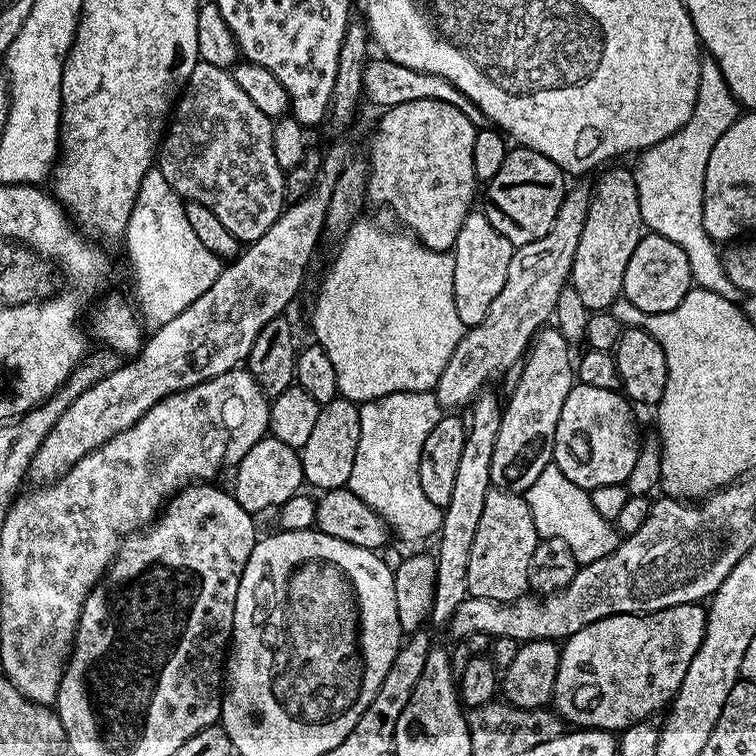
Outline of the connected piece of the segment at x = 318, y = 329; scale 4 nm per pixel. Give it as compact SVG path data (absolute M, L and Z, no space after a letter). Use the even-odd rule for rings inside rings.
M367 218L351 224L339 241L340 253L333 258L312 308L315 343L330 354L338 378L338 393L346 400L363 402L395 392L433 391L466 331L462 318L458 318L458 306L454 306L451 251L435 252L407 231L399 231L391 232Z

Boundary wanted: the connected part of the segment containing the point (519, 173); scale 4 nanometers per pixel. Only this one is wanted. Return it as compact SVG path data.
M513 147L506 154L498 174L487 181L488 205L483 205L482 211L494 230L514 246L538 242L538 238L546 238L550 226L554 226L554 218L558 218L558 210L566 195L564 180L564 171L550 162L550 158L538 154L538 150Z

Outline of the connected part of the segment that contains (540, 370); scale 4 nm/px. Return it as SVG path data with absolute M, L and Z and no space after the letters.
M545 326L536 333L523 357L518 386L514 386L503 405L498 442L494 442L494 458L490 462L493 488L527 493L528 488L538 482L538 474L553 463L558 417L574 383L574 356L568 350L570 344L556 326Z

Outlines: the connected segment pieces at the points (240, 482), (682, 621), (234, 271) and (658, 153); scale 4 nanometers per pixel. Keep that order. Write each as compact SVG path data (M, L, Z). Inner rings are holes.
M271 434L265 435L263 440L250 446L250 450L240 459L240 463L235 465L235 472L234 495L238 506L253 514L264 512L267 508L279 509L291 496L297 495L301 491L300 484L305 483L299 451Z
M697 602L635 616L607 616L578 630L567 637L560 648L558 678L554 682L551 707L561 721L568 723L569 720L572 723L569 725L577 729L602 728L613 734L637 724L639 720L655 717L660 707L671 705L678 686L682 686L686 669L690 667L694 654L698 654L698 646L702 646L707 617L705 605Z
M332 144L328 148L328 153L325 151L323 153L320 162L320 171L316 174L316 182L313 184L312 189L309 190L306 195L293 199L291 203L285 207L284 212L278 218L278 222L274 222L274 226L270 226L270 230L266 230L266 234L262 234L262 238L251 241L241 251L240 255L235 257L231 262L225 263L221 267L218 278L214 282L214 286L210 286L210 290L206 290L206 294L202 294L202 298L194 298L194 302L190 302L190 306L186 306L186 310L182 310L182 314L178 314L178 318L173 318L171 322L166 322L166 326L155 329L150 335L143 341L143 347L139 350L138 355L135 357L137 359L133 364L128 364L128 362L123 363L120 368L104 379L100 379L94 386L90 386L83 394L78 398L74 398L72 403L67 410L62 414L62 418L58 418L58 422L54 422L54 426L50 430L50 434L46 434L46 438L40 444L40 449L32 455L32 467L30 469L31 479L36 479L40 481L36 482L51 482L57 480L60 476L63 476L65 472L68 471L72 465L77 464L82 458L86 458L86 454L90 454L96 448L100 448L110 438L117 436L122 430L130 429L136 424L138 418L142 416L147 410L153 408L162 398L166 396L171 396L176 392L184 392L186 389L190 389L195 385L200 385L204 381L208 381L210 378L217 377L218 374L224 374L226 372L232 371L234 368L241 367L247 361L249 354L251 353L251 347L258 338L259 331L262 330L264 326L272 319L276 317L283 317L288 311L288 303L295 298L300 292L300 287L304 284L304 275L308 272L308 263L312 260L312 255L316 252L316 243L319 242L320 236L325 235L324 223L326 222L326 210L330 206L330 194L334 190L334 182L338 182L338 174L342 174L342 170L348 165L350 159L350 153L348 153L348 148L344 144Z
M708 58L700 65L700 77L698 78L698 96L694 102L694 112L684 126L678 129L670 138L658 142L654 146L643 149L639 153L634 175L636 178L638 202L641 204L641 218L643 227L649 233L656 233L670 239L675 245L680 246L686 252L687 261L690 264L692 283L697 288L705 288L714 294L722 294L722 298L733 302L743 301L746 293L730 278L724 269L721 249L717 241L706 234L704 225L704 179L706 178L706 162L710 162L710 150L714 150L718 138L730 130L730 126L741 115L742 109L732 96L732 91L726 86L722 78L722 70L716 61Z

